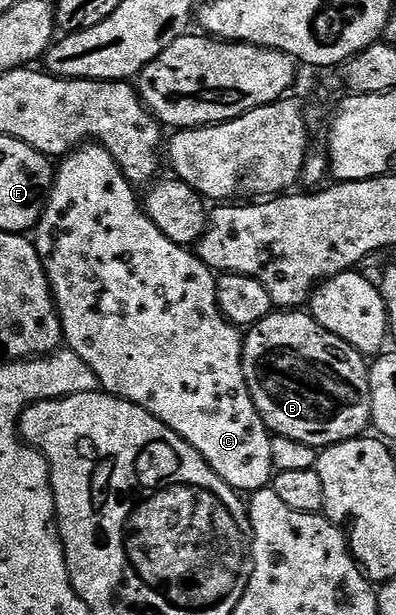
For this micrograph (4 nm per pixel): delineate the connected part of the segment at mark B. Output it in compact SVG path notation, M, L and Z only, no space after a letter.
M279 309L274 313L266 315L263 320L255 324L246 332L243 341L243 372L245 373L245 381L249 393L253 397L255 407L259 410L259 415L263 422L267 424L268 431L281 437L289 437L293 441L301 441L305 445L316 449L331 447L334 443L344 443L350 439L358 439L364 434L363 430L368 430L371 422L371 390L369 389L369 363L364 355L358 351L353 345L349 345L341 337L337 337L333 333L329 333L325 329L321 329L321 325L317 325L314 317L303 309Z

